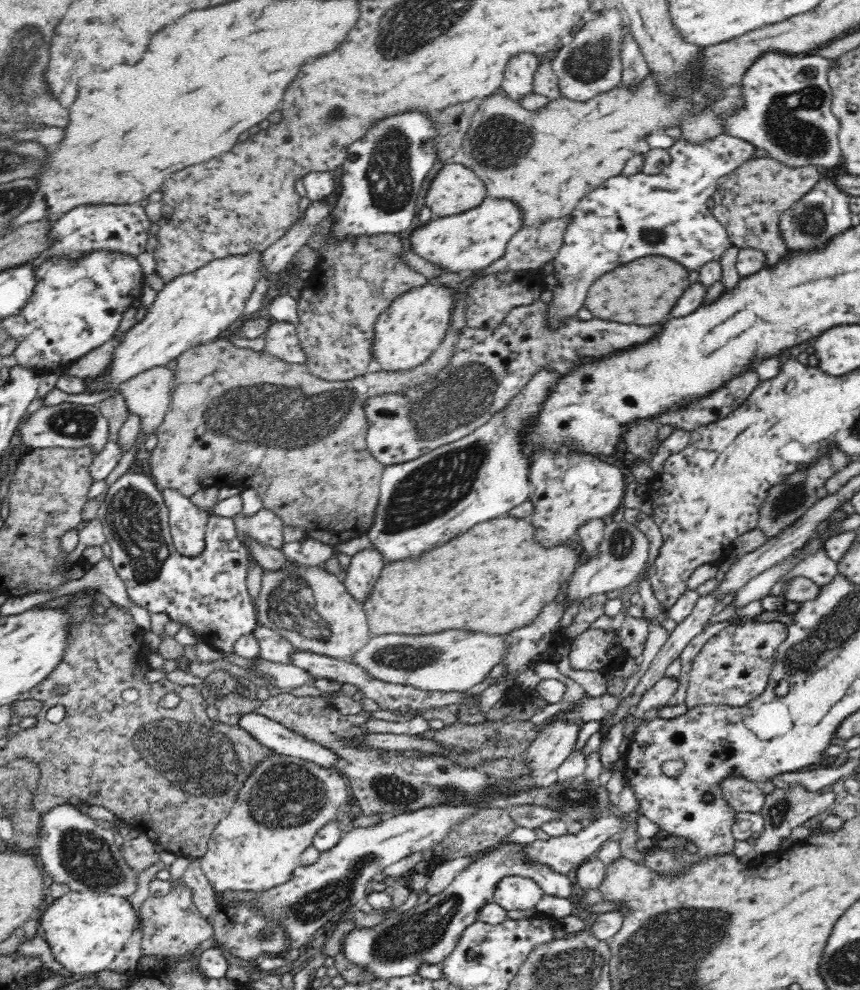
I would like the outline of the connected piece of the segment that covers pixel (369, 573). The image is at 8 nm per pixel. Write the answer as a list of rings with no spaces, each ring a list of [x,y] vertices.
[[[374,545],[352,556],[350,566],[347,568],[348,573],[343,579],[348,593],[355,596],[358,603],[362,604],[364,596],[371,594],[374,582],[378,580],[384,568],[384,562],[383,555]]]

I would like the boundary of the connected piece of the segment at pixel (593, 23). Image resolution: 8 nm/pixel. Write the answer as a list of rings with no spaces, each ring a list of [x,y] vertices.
[[[606,7],[599,17],[588,16],[584,20],[582,29],[572,39],[560,45],[557,56],[550,64],[556,74],[562,98],[574,102],[590,101],[590,98],[621,85],[623,65],[619,52],[625,23],[628,25],[622,10]]]

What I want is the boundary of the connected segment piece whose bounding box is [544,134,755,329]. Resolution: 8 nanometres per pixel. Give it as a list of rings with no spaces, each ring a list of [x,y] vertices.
[[[726,134],[708,138],[698,144],[682,138],[669,149],[670,164],[660,174],[649,175],[643,172],[630,176],[622,174],[609,178],[591,190],[571,212],[564,244],[560,247],[556,258],[552,260],[557,285],[552,291],[552,299],[546,303],[548,305],[544,312],[546,327],[559,329],[572,317],[576,317],[578,310],[584,307],[594,280],[598,280],[602,274],[614,270],[620,264],[625,265],[647,256],[661,256],[678,262],[679,265],[686,267],[688,272],[694,272],[700,270],[707,262],[719,261],[733,245],[725,227],[706,203],[713,197],[719,180],[732,173],[743,162],[752,159],[754,152],[752,144]]]

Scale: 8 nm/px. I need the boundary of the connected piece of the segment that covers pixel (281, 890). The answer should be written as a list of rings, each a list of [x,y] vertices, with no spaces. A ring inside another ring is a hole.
[[[438,805],[417,811],[409,809],[409,813],[384,818],[370,827],[354,827],[343,834],[336,846],[321,852],[314,864],[296,867],[284,884],[260,892],[216,890],[216,902],[222,908],[242,905],[256,910],[260,917],[280,925],[286,933],[287,955],[296,955],[334,916],[340,917],[351,906],[359,907],[367,896],[366,885],[386,866],[426,848],[432,849],[458,822],[477,809],[472,805]]]

